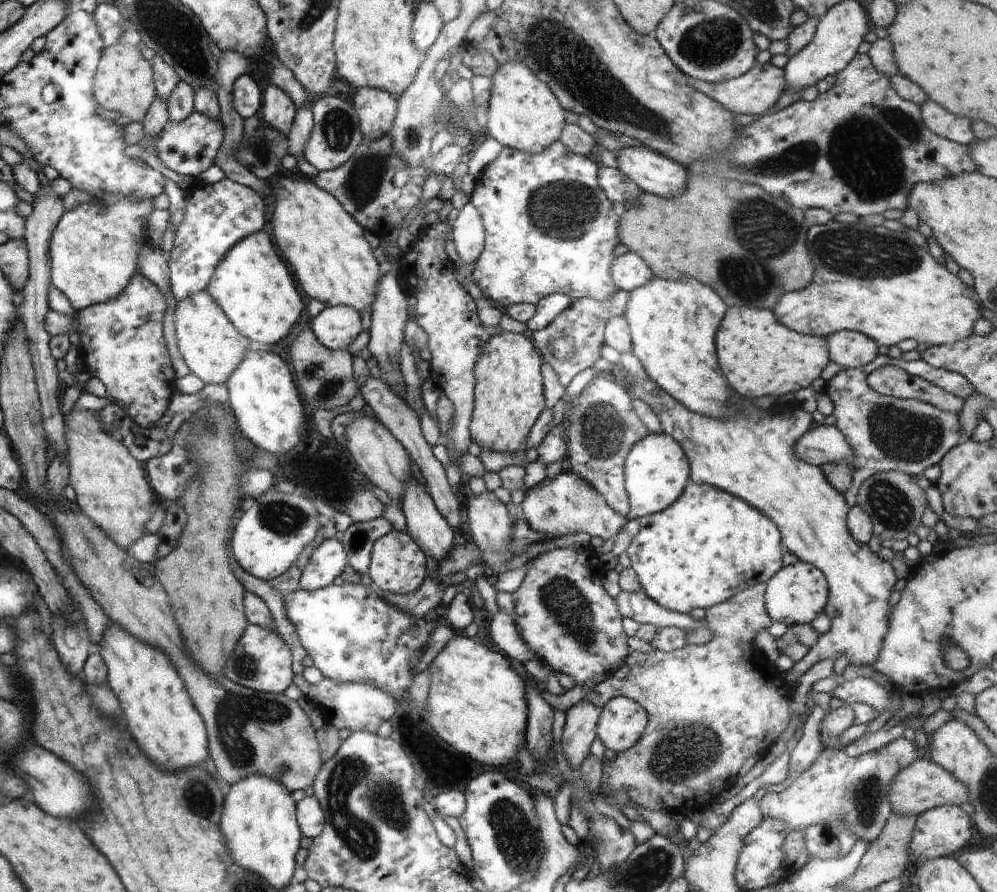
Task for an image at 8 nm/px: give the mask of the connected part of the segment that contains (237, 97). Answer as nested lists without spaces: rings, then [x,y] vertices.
[[[246,74],[240,75],[233,84],[232,96],[234,110],[244,119],[261,110],[262,90],[256,80]]]

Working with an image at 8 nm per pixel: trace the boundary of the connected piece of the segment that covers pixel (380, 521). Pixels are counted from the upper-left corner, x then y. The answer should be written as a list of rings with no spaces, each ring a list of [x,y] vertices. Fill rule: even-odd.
[[[384,517],[354,522],[339,534],[348,563],[361,575],[369,573],[373,544],[393,529]]]

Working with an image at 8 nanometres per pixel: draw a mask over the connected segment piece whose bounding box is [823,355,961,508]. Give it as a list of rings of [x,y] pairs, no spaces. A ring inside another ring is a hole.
[[[878,355],[862,369],[840,370],[830,382],[825,383],[824,391],[834,405],[835,427],[842,432],[846,442],[854,452],[854,474],[852,486],[843,493],[849,508],[857,504],[860,485],[866,478],[877,472],[898,471],[910,476],[921,476],[926,468],[940,464],[940,461],[958,445],[961,434],[958,412],[945,412],[925,402],[914,399],[899,399],[874,392],[868,386],[870,372],[891,364],[898,366],[910,376],[920,376],[936,386],[958,394],[958,374],[946,369],[930,366],[925,360],[904,361],[888,355]]]

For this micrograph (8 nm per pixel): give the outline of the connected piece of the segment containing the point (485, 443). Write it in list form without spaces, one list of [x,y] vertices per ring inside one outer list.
[[[492,332],[480,348],[480,356],[474,364],[476,384],[469,426],[471,439],[480,448],[506,454],[525,450],[528,433],[546,408],[541,366],[541,353],[534,347],[530,334]]]

